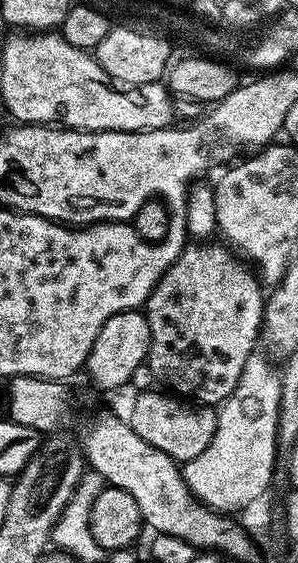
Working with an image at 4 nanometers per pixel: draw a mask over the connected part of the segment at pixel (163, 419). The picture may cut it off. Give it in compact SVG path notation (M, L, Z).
M150 388L136 395L137 399L133 402L133 407L127 413L129 427L151 448L159 448L159 452L167 452L179 464L184 464L195 460L207 444L211 444L211 436L215 436L217 427L217 410L214 407L204 404L194 404L189 400L182 400L169 392L156 394L156 389Z

